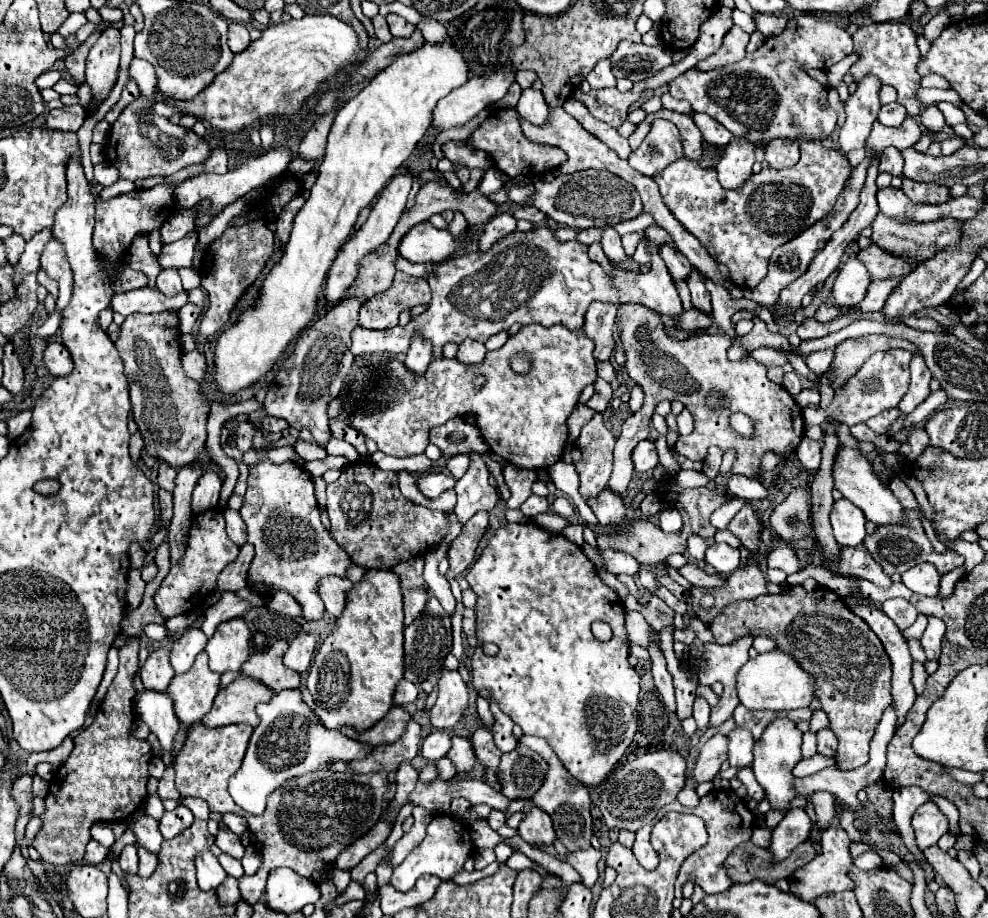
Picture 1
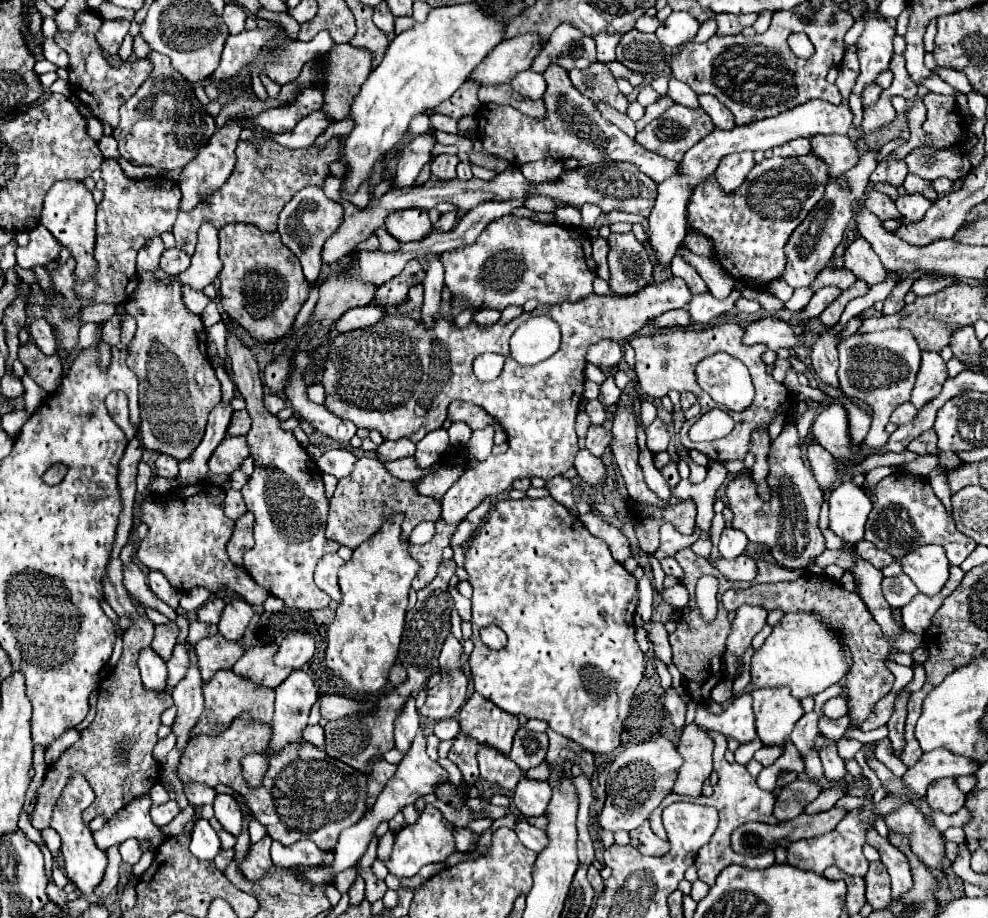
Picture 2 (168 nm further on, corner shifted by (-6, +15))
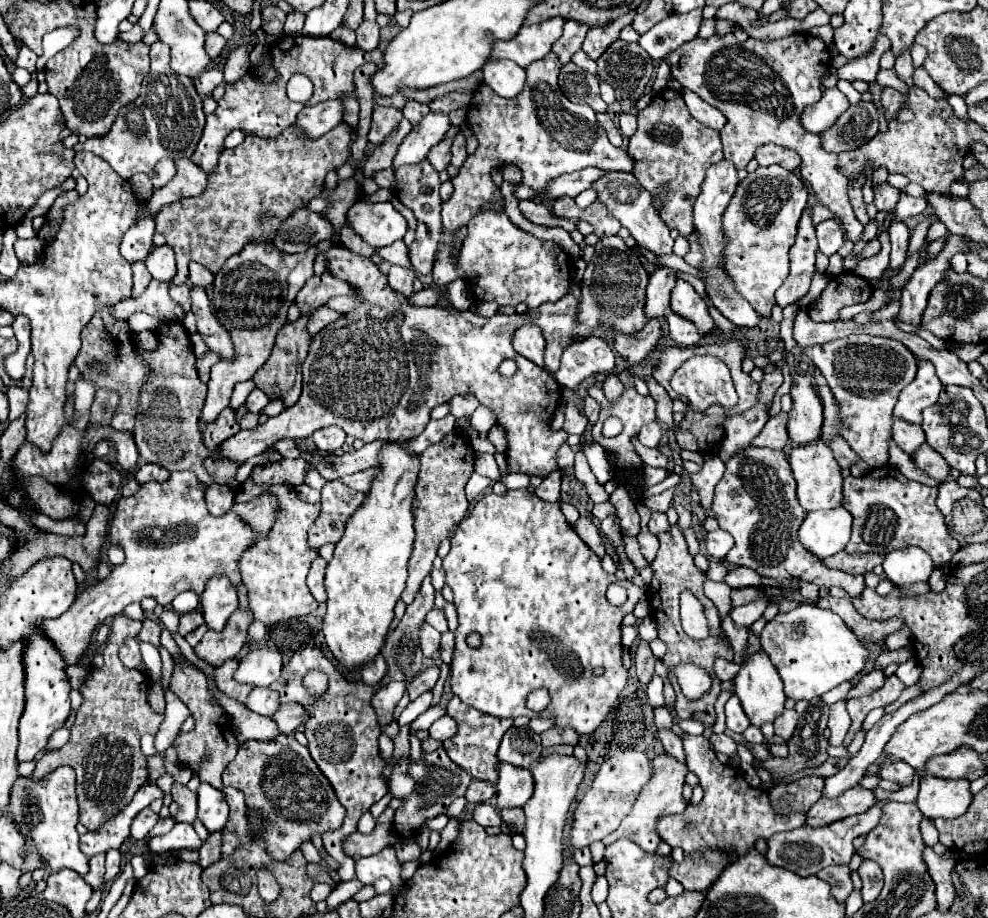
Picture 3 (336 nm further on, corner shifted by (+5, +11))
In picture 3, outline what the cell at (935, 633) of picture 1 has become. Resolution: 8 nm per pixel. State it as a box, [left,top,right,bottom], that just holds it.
[883,546,935,586]

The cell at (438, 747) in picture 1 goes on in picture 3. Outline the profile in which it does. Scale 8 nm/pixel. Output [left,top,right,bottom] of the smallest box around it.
[429,716,457,740]

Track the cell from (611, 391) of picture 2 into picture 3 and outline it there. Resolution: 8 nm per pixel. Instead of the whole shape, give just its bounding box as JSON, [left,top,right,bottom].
[583,396,601,424]

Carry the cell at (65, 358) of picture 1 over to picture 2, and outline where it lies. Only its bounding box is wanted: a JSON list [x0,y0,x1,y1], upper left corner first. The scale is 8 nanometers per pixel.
[30,316,56,354]

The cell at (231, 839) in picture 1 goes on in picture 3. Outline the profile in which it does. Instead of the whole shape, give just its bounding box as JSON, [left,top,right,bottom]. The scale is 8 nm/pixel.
[199,784,229,832]

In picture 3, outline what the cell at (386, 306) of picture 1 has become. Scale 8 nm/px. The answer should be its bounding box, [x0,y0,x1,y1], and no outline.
[387,266,415,296]

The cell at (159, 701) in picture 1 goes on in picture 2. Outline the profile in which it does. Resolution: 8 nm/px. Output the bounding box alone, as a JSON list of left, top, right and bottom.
[138,646,168,692]

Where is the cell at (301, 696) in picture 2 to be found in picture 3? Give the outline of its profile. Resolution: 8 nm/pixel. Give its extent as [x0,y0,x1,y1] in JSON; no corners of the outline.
[245,688,281,716]

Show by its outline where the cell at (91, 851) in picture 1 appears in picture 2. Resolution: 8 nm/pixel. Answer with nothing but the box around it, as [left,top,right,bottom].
[94,794,164,850]

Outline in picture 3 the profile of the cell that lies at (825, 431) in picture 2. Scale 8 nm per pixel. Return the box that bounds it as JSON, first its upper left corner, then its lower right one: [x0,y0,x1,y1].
[789,374,823,444]

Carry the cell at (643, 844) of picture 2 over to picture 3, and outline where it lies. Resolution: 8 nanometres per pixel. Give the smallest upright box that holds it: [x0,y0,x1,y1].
[603,754,687,854]

